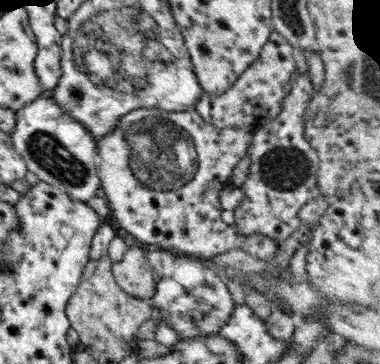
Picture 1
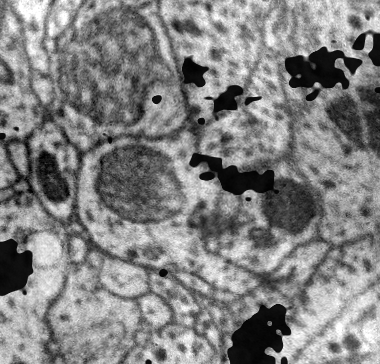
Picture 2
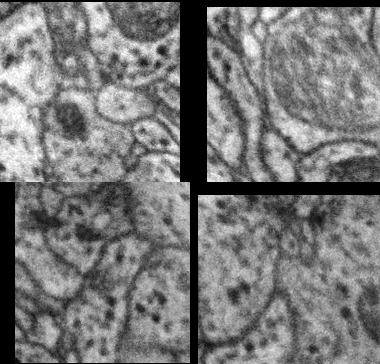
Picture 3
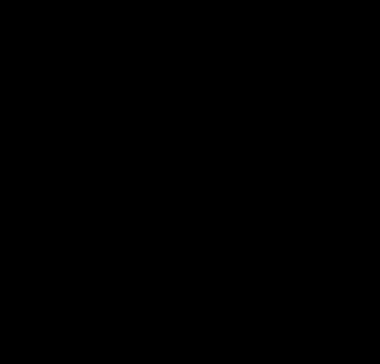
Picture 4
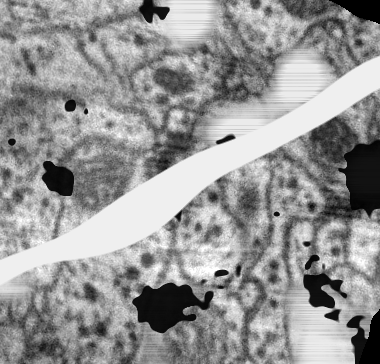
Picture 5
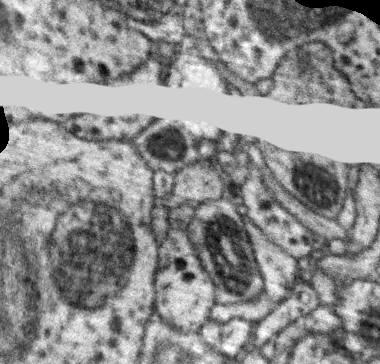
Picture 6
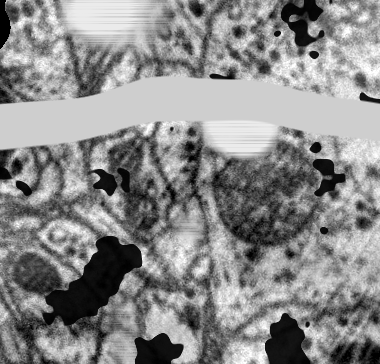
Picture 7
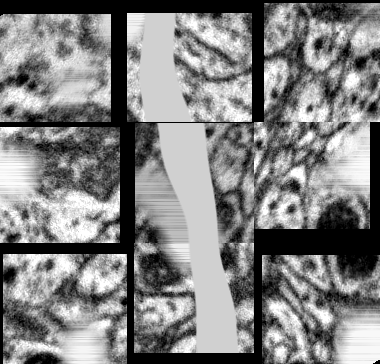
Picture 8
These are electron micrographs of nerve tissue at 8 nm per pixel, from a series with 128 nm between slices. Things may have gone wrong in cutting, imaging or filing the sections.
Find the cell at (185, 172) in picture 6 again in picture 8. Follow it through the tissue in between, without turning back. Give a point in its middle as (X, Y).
(229, 165)

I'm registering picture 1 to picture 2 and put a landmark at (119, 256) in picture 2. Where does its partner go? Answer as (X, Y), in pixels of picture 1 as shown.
(136, 239)

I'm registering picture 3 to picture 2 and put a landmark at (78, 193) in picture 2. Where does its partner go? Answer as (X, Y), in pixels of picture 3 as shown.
(83, 12)

